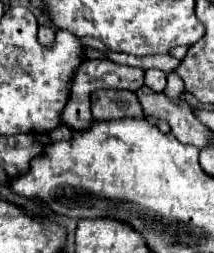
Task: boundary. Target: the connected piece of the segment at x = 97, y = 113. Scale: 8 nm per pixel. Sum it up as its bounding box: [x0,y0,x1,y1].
[91,90,145,120]

